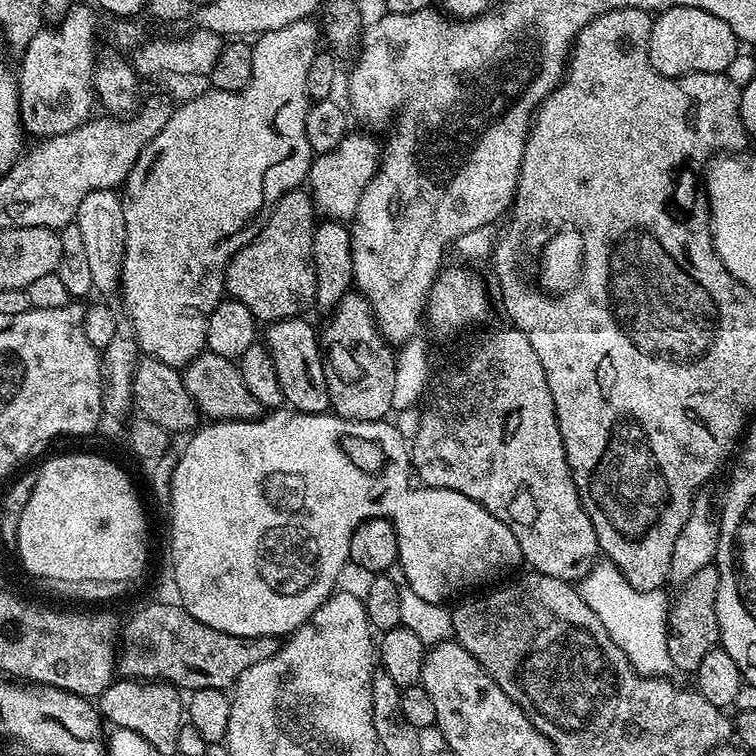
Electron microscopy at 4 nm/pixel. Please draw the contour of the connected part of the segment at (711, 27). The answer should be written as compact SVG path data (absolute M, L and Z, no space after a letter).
M678 6L659 13L653 19L648 53L654 70L664 76L685 76L687 72L725 73L738 53L738 41L734 30L730 30L722 18L706 14L706 10Z

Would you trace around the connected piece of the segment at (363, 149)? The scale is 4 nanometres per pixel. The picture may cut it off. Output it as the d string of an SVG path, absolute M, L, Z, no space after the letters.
M349 131L342 138L342 142L334 146L334 150L319 153L318 158L313 159L308 167L306 188L311 195L315 211L330 220L351 221L362 202L366 186L376 177L381 163L382 148L381 145L380 148L376 145L375 138L364 132Z

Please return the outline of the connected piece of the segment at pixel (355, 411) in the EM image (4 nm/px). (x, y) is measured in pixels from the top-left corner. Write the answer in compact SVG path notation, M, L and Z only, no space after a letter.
M355 290L344 293L344 297L331 309L328 325L319 333L320 346L324 354L326 390L330 394L330 408L344 420L383 420L393 411L393 389L396 352L385 340L372 316L372 307L366 297Z

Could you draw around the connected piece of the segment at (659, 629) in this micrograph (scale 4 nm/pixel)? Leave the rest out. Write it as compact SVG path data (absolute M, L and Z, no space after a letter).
M611 562L596 563L579 581L578 591L586 606L602 618L602 626L606 626L610 638L614 638L641 676L667 677L673 671L668 649L670 600L663 596L663 591L643 592L630 586L619 568Z

